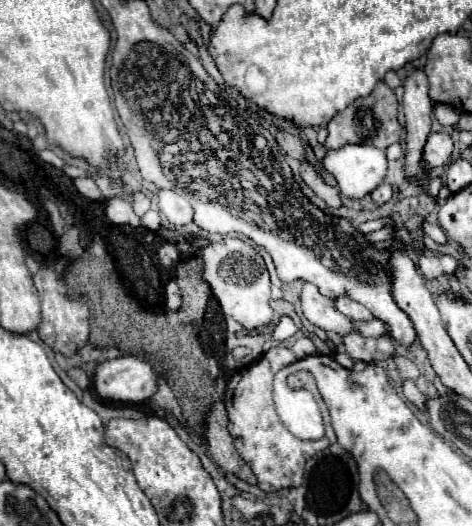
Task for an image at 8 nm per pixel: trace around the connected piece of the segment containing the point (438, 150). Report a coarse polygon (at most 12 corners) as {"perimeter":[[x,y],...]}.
{"perimeter":[[432,133],[424,147],[430,169],[446,165],[454,149],[448,133]]}

